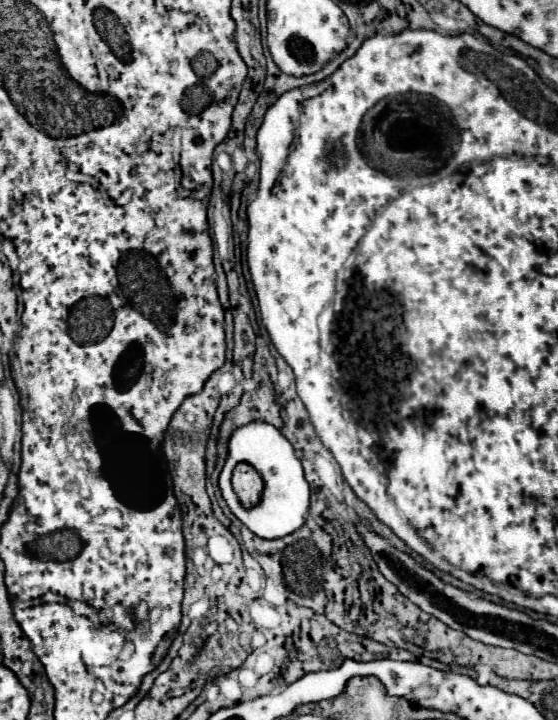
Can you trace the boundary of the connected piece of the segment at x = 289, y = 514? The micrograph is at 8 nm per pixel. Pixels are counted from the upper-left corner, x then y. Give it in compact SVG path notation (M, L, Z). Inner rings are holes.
M251 421L239 429L233 431L227 447L227 459L223 465L223 471L219 475L219 489L223 499L227 501L231 513L257 537L261 539L281 539L297 529L303 527L309 511L309 483L303 475L303 467L299 457L295 455L293 445L281 435L277 427L265 421ZM239 461L251 463L265 481L265 491L261 497L261 503L253 509L243 509L237 495L231 489L231 473Z

